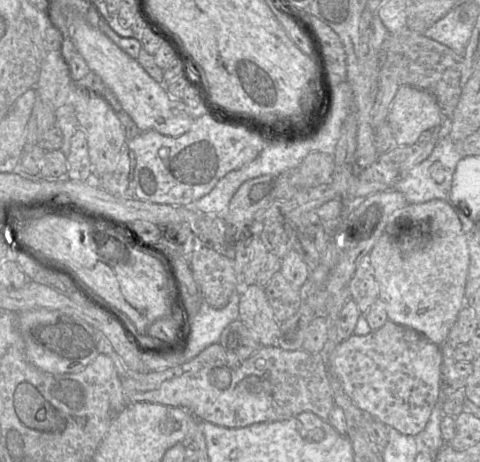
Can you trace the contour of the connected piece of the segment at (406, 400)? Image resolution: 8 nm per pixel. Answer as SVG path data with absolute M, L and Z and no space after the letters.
M388 320L368 335L352 335L338 344L329 357L328 369L362 412L404 435L418 436L440 398L442 362L439 345Z

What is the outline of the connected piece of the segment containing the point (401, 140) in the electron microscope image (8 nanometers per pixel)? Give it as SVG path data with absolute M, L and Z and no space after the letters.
M400 86L387 122L397 146L410 146L417 143L423 132L441 126L443 111L431 93L412 86Z

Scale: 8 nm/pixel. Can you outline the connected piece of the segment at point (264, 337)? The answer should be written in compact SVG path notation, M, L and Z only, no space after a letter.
M257 284L241 293L239 320L253 332L260 346L277 346L280 323L275 319L264 290Z

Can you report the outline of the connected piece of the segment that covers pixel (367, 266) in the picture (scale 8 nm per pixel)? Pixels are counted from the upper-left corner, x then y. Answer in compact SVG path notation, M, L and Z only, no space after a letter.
M369 255L364 256L356 267L348 289L361 314L367 313L371 305L379 299L378 284Z

